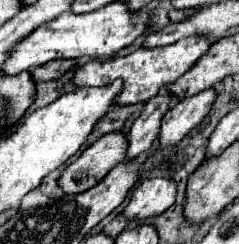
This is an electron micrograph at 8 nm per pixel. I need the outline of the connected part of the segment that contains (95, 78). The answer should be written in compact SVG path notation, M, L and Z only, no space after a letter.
M187 37L181 39L173 45L167 47L155 47L155 49L137 49L131 55L125 57L115 57L115 59L93 59L81 67L75 69L73 75L73 85L75 87L103 87L103 85L111 85L115 79L123 81L123 89L115 101L115 105L125 107L125 105L135 105L135 103L143 103L149 101L151 97L155 97L163 87L171 85L173 81L177 81L185 71L191 69L191 65L197 63L197 59L209 49L209 39L205 37Z

